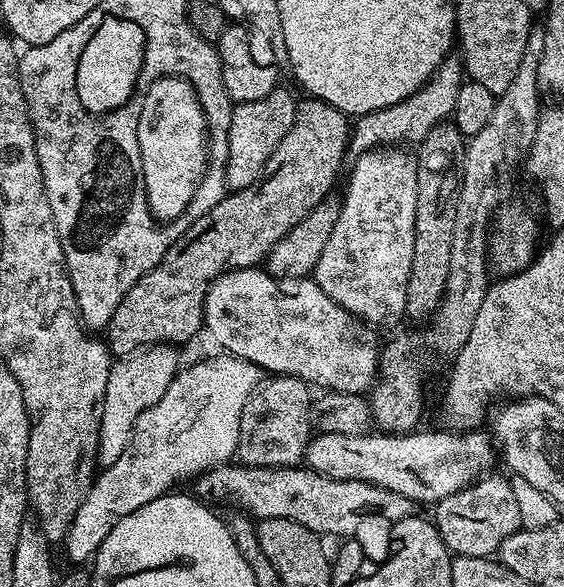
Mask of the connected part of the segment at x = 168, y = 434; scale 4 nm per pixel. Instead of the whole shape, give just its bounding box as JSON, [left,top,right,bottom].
[63,355,263,566]

